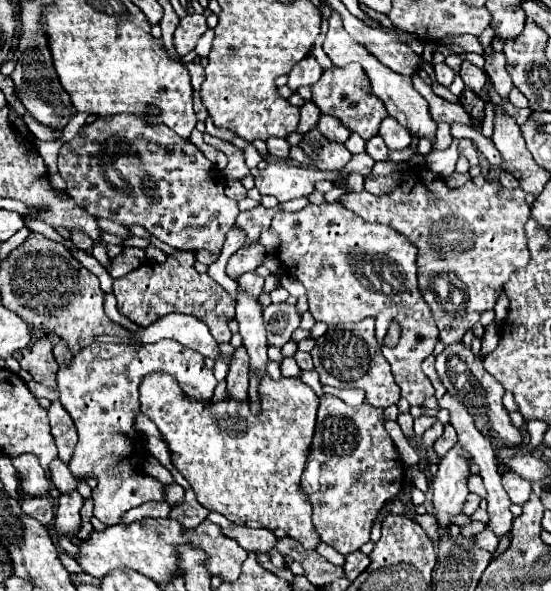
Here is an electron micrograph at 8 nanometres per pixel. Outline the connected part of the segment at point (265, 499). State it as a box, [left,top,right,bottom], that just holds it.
[140,371,320,549]

